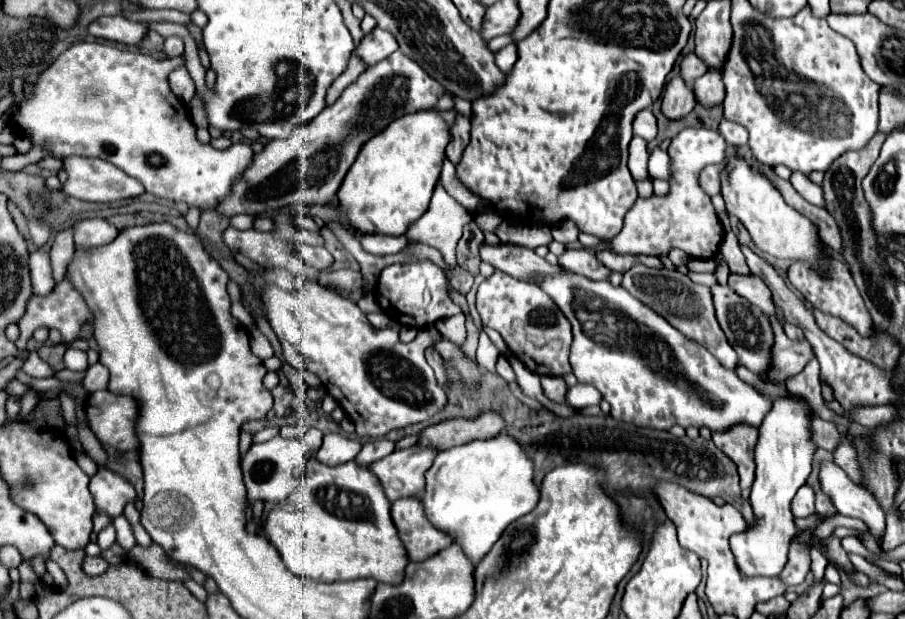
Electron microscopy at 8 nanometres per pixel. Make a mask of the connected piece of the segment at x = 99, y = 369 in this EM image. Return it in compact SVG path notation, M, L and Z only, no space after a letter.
M98 362L94 366L88 366L86 378L84 378L82 384L86 386L88 392L98 392L98 390L106 390L108 388L108 380L110 380L108 368Z

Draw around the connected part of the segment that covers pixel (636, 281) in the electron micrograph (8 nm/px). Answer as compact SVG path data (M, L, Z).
M642 264L632 266L624 274L622 286L634 298L638 298L642 304L652 308L656 314L664 316L684 336L702 344L712 356L716 356L720 360L720 364L724 364L726 368L732 368L732 370L736 368L736 364L738 364L736 352L732 350L732 346L728 344L722 328L718 326L718 320L714 316L714 306L712 306L712 294L710 294L708 286L694 284L686 274L680 274L676 270L668 270L668 268L656 270L656 268L648 268L648 266L642 266Z

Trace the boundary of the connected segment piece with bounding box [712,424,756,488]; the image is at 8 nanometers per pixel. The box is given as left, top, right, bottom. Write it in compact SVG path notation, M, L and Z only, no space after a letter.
M736 424L724 432L712 432L714 444L728 454L740 474L740 486L750 488L756 466L752 464L752 444L756 444L756 428L750 424Z

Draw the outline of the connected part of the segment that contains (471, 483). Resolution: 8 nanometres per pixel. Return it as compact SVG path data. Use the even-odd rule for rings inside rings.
M498 434L490 440L472 440L468 444L440 452L434 460L434 466L426 472L426 490L422 496L426 516L436 528L450 532L474 562L480 562L490 552L500 534L514 520L532 512L540 500L538 486L534 484L534 462L524 450L526 448L510 434Z

